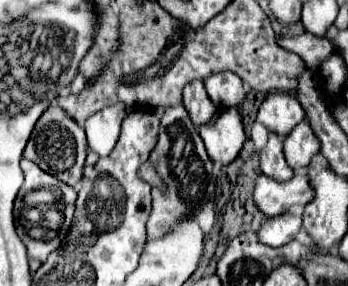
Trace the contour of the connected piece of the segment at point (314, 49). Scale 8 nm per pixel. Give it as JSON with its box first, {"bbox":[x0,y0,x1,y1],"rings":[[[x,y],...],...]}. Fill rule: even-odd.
{"bbox":[277,32,329,72],"rings":[[[305,32],[301,36],[277,36],[277,44],[281,44],[281,48],[301,56],[303,62],[307,64],[307,68],[313,72],[317,70],[317,64],[321,60],[325,60],[325,56],[329,56],[329,40],[319,38],[311,32]]]}

